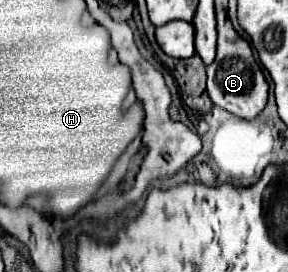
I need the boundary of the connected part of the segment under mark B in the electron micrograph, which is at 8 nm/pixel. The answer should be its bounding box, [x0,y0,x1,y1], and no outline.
[208,25,268,119]

